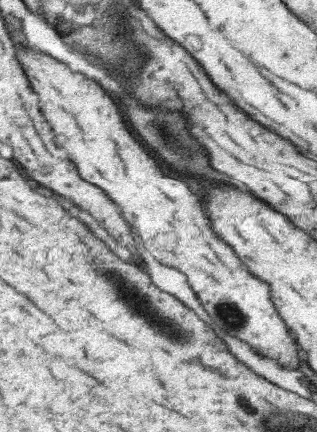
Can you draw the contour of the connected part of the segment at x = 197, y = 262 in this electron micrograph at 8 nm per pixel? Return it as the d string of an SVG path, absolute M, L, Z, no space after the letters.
M21 44L16 45L16 60L20 62L26 74L30 88L38 96L40 112L46 116L46 122L52 124L50 128L54 132L54 144L66 151L82 180L100 188L105 192L105 196L114 202L121 217L134 232L138 243L144 246L144 250L148 250L148 254L156 258L160 264L176 268L186 276L192 292L200 300L200 306L216 326L220 326L230 336L248 342L252 350L258 350L260 354L276 360L280 367L299 369L296 368L296 346L292 338L288 338L286 324L278 318L278 314L272 308L268 284L252 278L246 272L246 268L242 268L243 264L238 260L238 256L232 254L232 250L212 234L212 228L208 228L210 224L202 214L198 198L186 188L186 184L176 178L162 176L156 160L132 138L128 126L122 122L122 114L116 108L114 100L108 94L104 94L104 90L96 82L88 80L80 72L70 72L66 64L46 56L44 52L34 52Z

